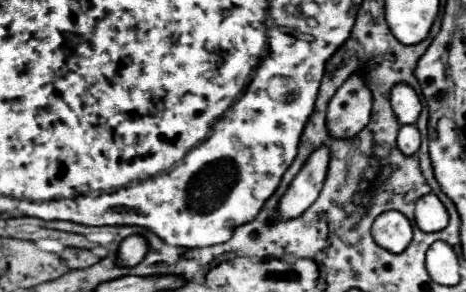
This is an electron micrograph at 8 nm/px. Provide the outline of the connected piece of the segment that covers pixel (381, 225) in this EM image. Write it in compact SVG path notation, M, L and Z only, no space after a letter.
M385 211L373 221L371 237L379 247L401 253L411 243L411 223L399 211Z

